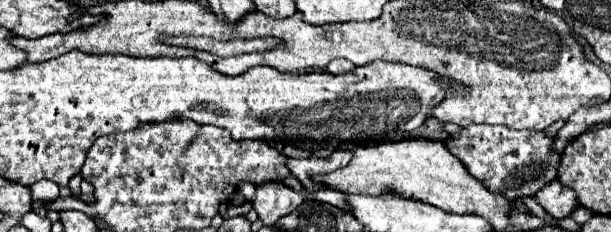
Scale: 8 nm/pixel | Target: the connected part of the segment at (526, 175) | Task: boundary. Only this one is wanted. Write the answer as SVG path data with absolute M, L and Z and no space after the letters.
M471 124L467 128L461 128L453 134L445 136L447 150L457 156L467 172L477 178L489 192L501 194L505 200L523 200L527 196L535 196L541 188L549 186L559 172L561 164L561 152L553 150L553 142L557 140L557 132L549 130L511 130L505 126L489 126L489 124Z

